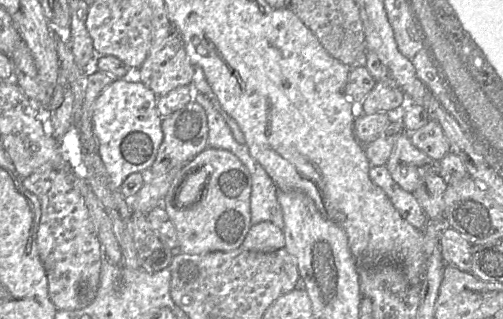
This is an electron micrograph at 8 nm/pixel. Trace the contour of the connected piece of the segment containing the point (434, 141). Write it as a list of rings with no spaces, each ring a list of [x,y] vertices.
[[[430,119],[427,124],[409,135],[413,146],[435,162],[438,162],[450,152],[450,145],[442,127],[433,119]]]

